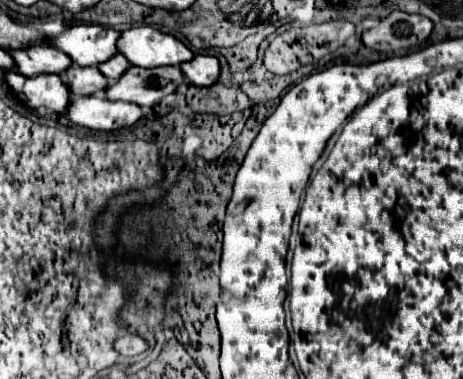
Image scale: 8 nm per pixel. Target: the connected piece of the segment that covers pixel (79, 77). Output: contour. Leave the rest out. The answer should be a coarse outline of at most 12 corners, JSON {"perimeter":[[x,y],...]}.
{"perimeter":[[72,65],[60,77],[76,99],[108,87],[98,67]]}

